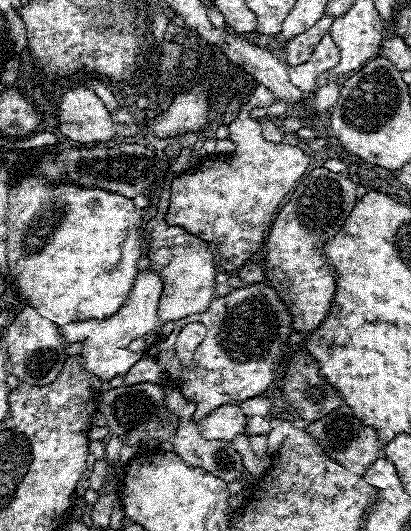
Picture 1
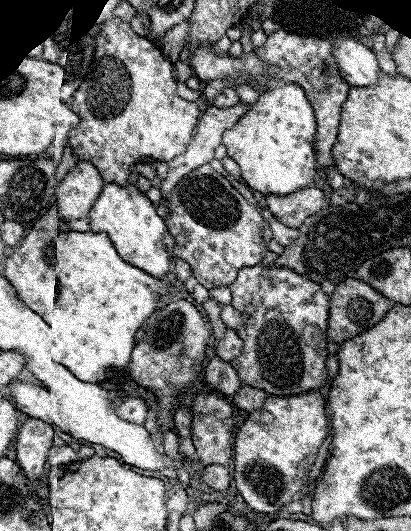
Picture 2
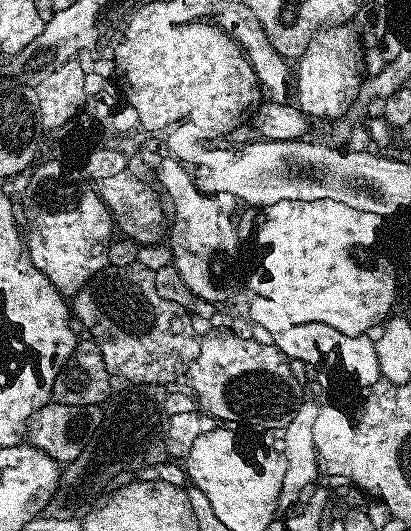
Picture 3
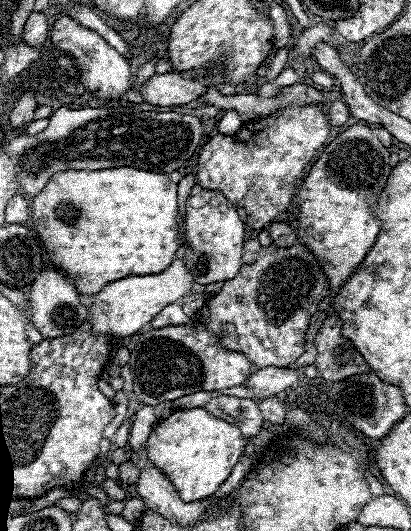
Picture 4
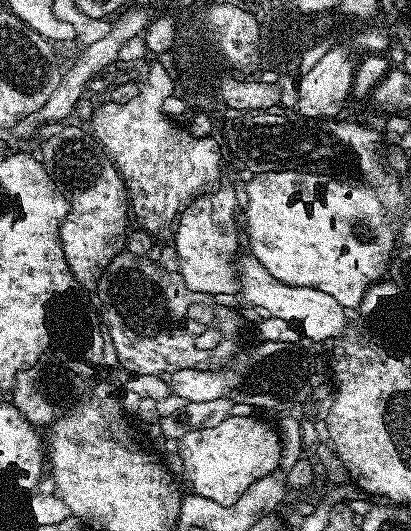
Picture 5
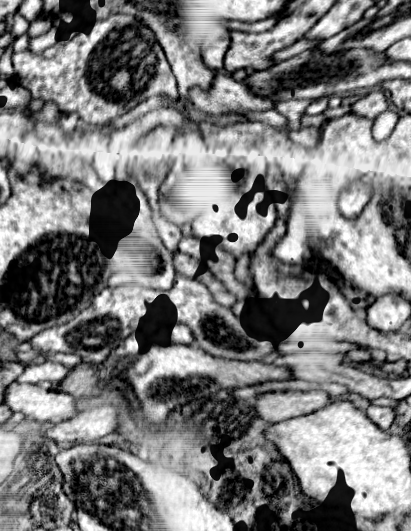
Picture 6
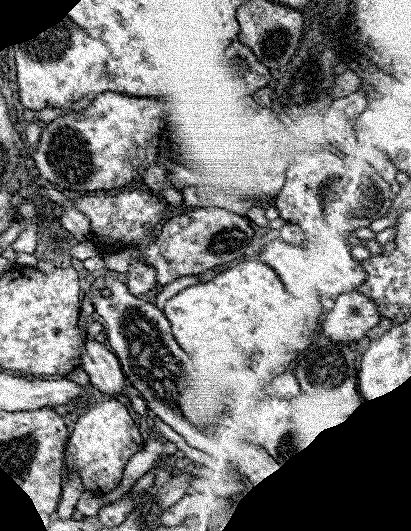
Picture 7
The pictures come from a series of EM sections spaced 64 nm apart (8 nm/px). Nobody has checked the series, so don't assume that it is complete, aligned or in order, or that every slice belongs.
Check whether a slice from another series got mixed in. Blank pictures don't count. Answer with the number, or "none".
6

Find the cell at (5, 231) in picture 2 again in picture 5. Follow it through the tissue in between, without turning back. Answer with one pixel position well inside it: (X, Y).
(410, 233)

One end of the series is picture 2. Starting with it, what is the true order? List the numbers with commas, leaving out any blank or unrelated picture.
2, 3, 7, 4, 5, 1

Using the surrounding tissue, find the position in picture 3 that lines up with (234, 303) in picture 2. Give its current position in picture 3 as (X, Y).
(185, 323)

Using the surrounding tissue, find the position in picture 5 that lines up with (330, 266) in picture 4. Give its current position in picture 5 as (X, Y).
(93, 265)

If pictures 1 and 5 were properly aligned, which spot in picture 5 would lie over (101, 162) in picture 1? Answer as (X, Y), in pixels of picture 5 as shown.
(295, 138)

